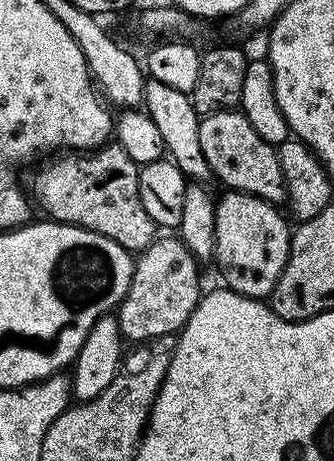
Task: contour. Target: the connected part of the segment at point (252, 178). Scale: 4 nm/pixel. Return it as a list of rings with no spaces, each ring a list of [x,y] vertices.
[[[240,109],[204,115],[199,124],[199,144],[203,147],[203,156],[211,168],[213,178],[221,181],[222,187],[274,204],[286,201],[285,181],[283,170],[279,168],[277,147],[261,139],[259,132],[251,128],[251,122]]]

